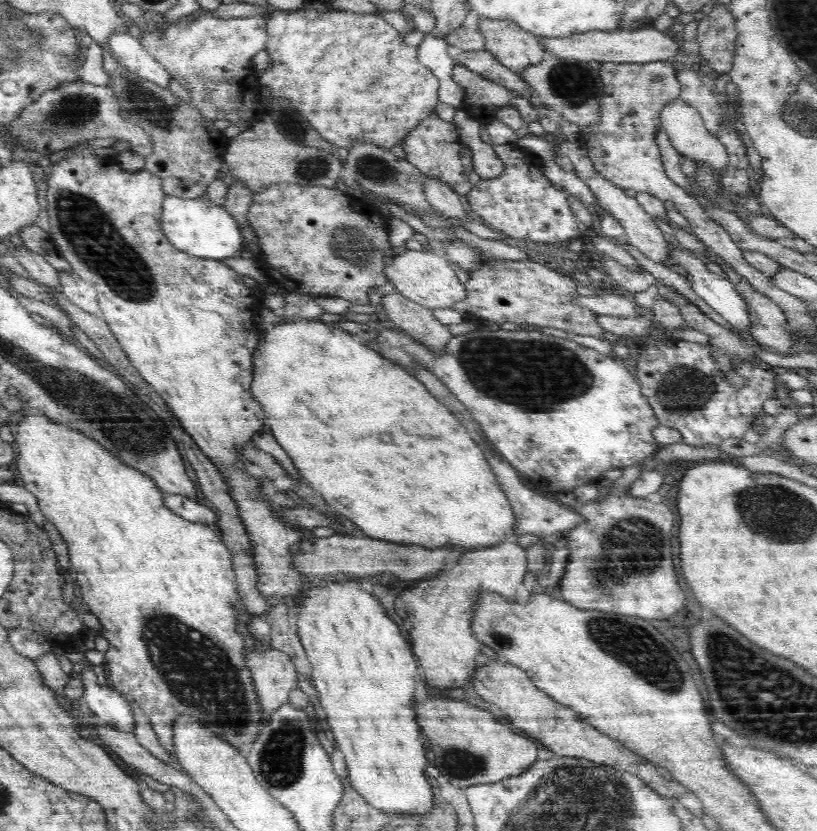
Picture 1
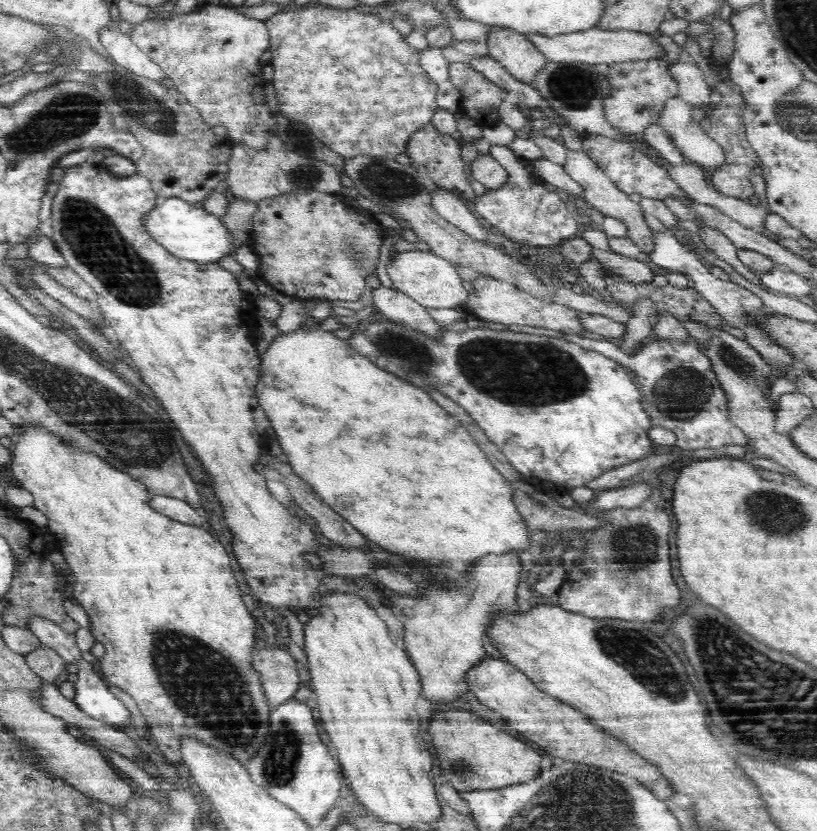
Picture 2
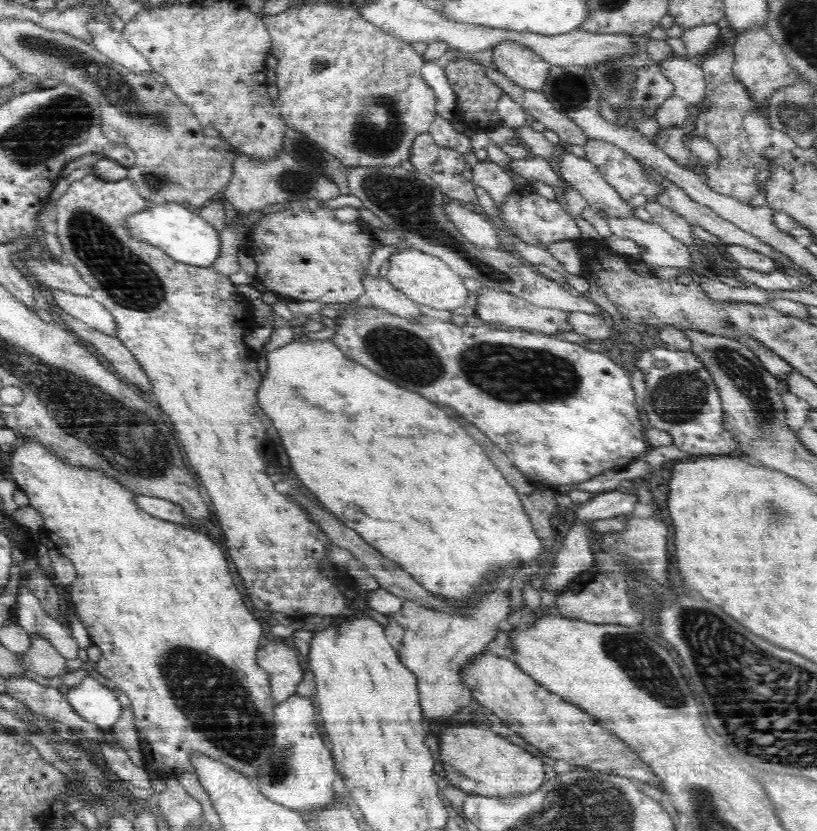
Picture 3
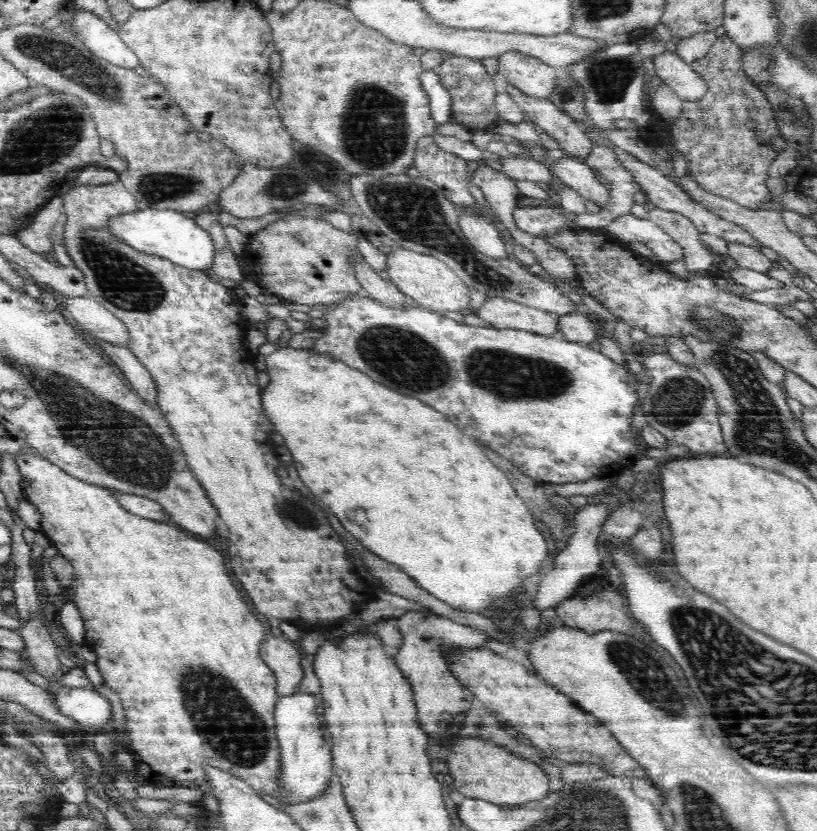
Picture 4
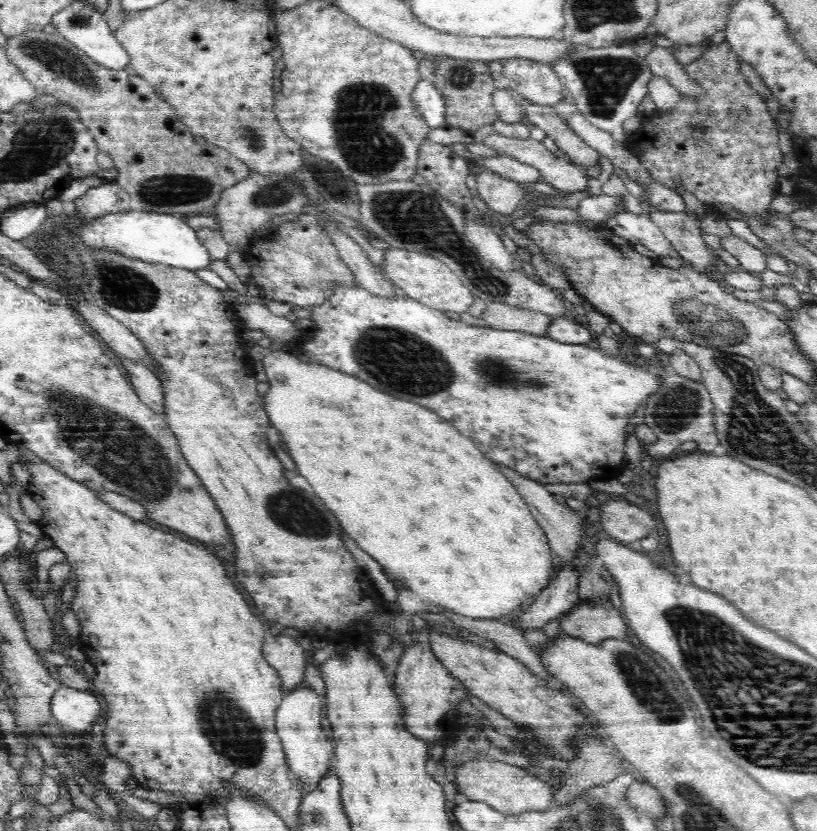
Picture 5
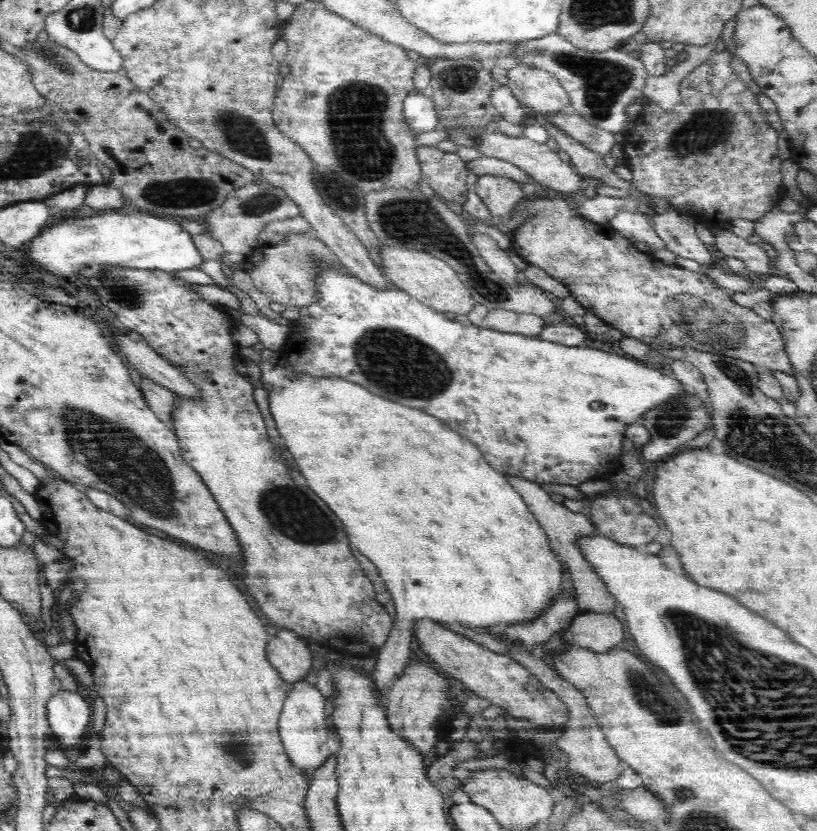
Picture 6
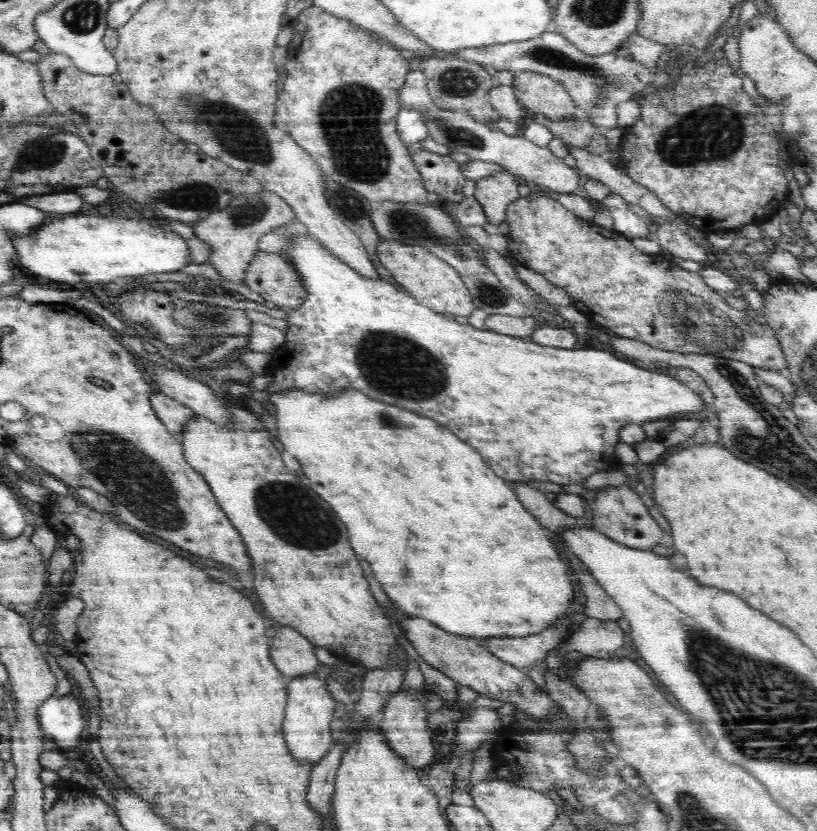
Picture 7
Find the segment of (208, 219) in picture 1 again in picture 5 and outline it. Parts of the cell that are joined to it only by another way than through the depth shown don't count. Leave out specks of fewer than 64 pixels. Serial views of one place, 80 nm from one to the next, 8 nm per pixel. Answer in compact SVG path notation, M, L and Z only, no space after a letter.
M128 210L128 211L107 214L106 216L100 219L101 219L100 221L94 222L91 225L91 228L83 233L84 240L87 240L88 243L91 243L91 246L115 247L116 251L120 251L120 253L123 253L124 255L130 255L131 258L140 258L140 259L143 259L144 262L167 263L168 266L176 266L182 269L192 270L192 271L207 268L208 266L210 266L212 262L210 255L208 254L208 251L204 248L204 246L202 246L202 243L198 241L198 237L196 237L196 231L194 231L194 229L186 225L186 217L184 217L184 215L181 215L181 219L180 219L180 217L176 218L174 214L168 214L167 212L161 212L160 214L158 214L156 211L129 211Z

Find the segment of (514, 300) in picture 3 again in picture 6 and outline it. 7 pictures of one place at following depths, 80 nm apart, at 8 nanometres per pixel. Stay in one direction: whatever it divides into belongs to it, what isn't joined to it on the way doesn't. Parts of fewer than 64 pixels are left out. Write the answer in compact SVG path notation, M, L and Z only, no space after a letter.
M492 310L488 312L481 326L512 334L536 337L544 328L544 320L536 314L518 314L514 311Z

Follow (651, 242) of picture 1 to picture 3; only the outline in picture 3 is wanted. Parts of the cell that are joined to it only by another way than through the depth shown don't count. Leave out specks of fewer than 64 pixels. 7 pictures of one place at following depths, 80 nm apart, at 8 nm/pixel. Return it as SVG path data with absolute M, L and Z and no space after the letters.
M568 151L562 155L560 166L562 179L573 187L590 206L605 212L609 217L634 217L635 208L607 182L591 160L578 158Z

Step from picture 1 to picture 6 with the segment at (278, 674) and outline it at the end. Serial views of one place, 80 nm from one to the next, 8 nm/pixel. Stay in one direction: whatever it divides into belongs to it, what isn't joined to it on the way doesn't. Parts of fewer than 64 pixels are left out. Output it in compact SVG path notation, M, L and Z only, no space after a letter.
M279 628L277 633L270 637L266 648L267 660L276 668L280 677L289 685L303 681L310 676L312 670L313 656L309 643L302 639L299 634L288 629Z

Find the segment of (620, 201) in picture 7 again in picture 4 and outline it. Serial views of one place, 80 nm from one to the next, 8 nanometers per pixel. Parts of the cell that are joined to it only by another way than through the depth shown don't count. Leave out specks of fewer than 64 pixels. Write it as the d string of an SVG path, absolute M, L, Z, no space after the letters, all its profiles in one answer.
M632 213L622 215L608 226L610 236L616 236L622 243L644 243L653 250L655 257L651 260L664 265L667 262L683 259L682 247L653 224L650 220L637 218Z

